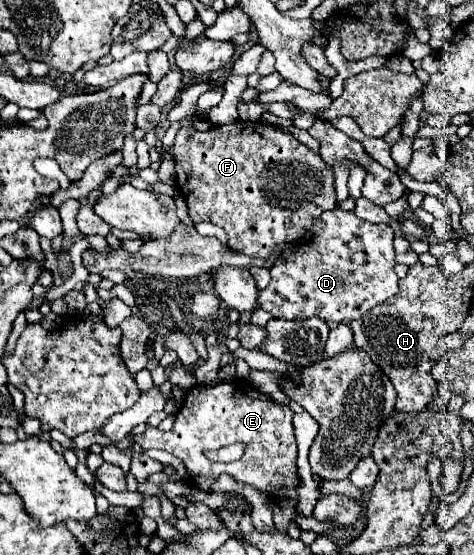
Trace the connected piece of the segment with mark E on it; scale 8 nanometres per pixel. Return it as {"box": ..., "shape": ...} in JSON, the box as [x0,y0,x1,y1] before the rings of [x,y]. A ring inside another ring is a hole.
{"box":[136,382,300,494],"shape":[[[222,382],[214,386],[196,384],[188,390],[178,414],[174,428],[162,432],[158,428],[146,428],[144,434],[136,436],[136,444],[142,448],[160,448],[180,458],[200,490],[208,490],[220,474],[230,474],[238,482],[252,484],[254,488],[272,494],[278,486],[296,488],[300,478],[296,474],[296,438],[292,428],[294,412],[278,406],[272,398],[264,396],[248,382]],[[234,442],[244,442],[246,450],[240,460],[234,462],[212,462],[206,452],[220,450]]]}

